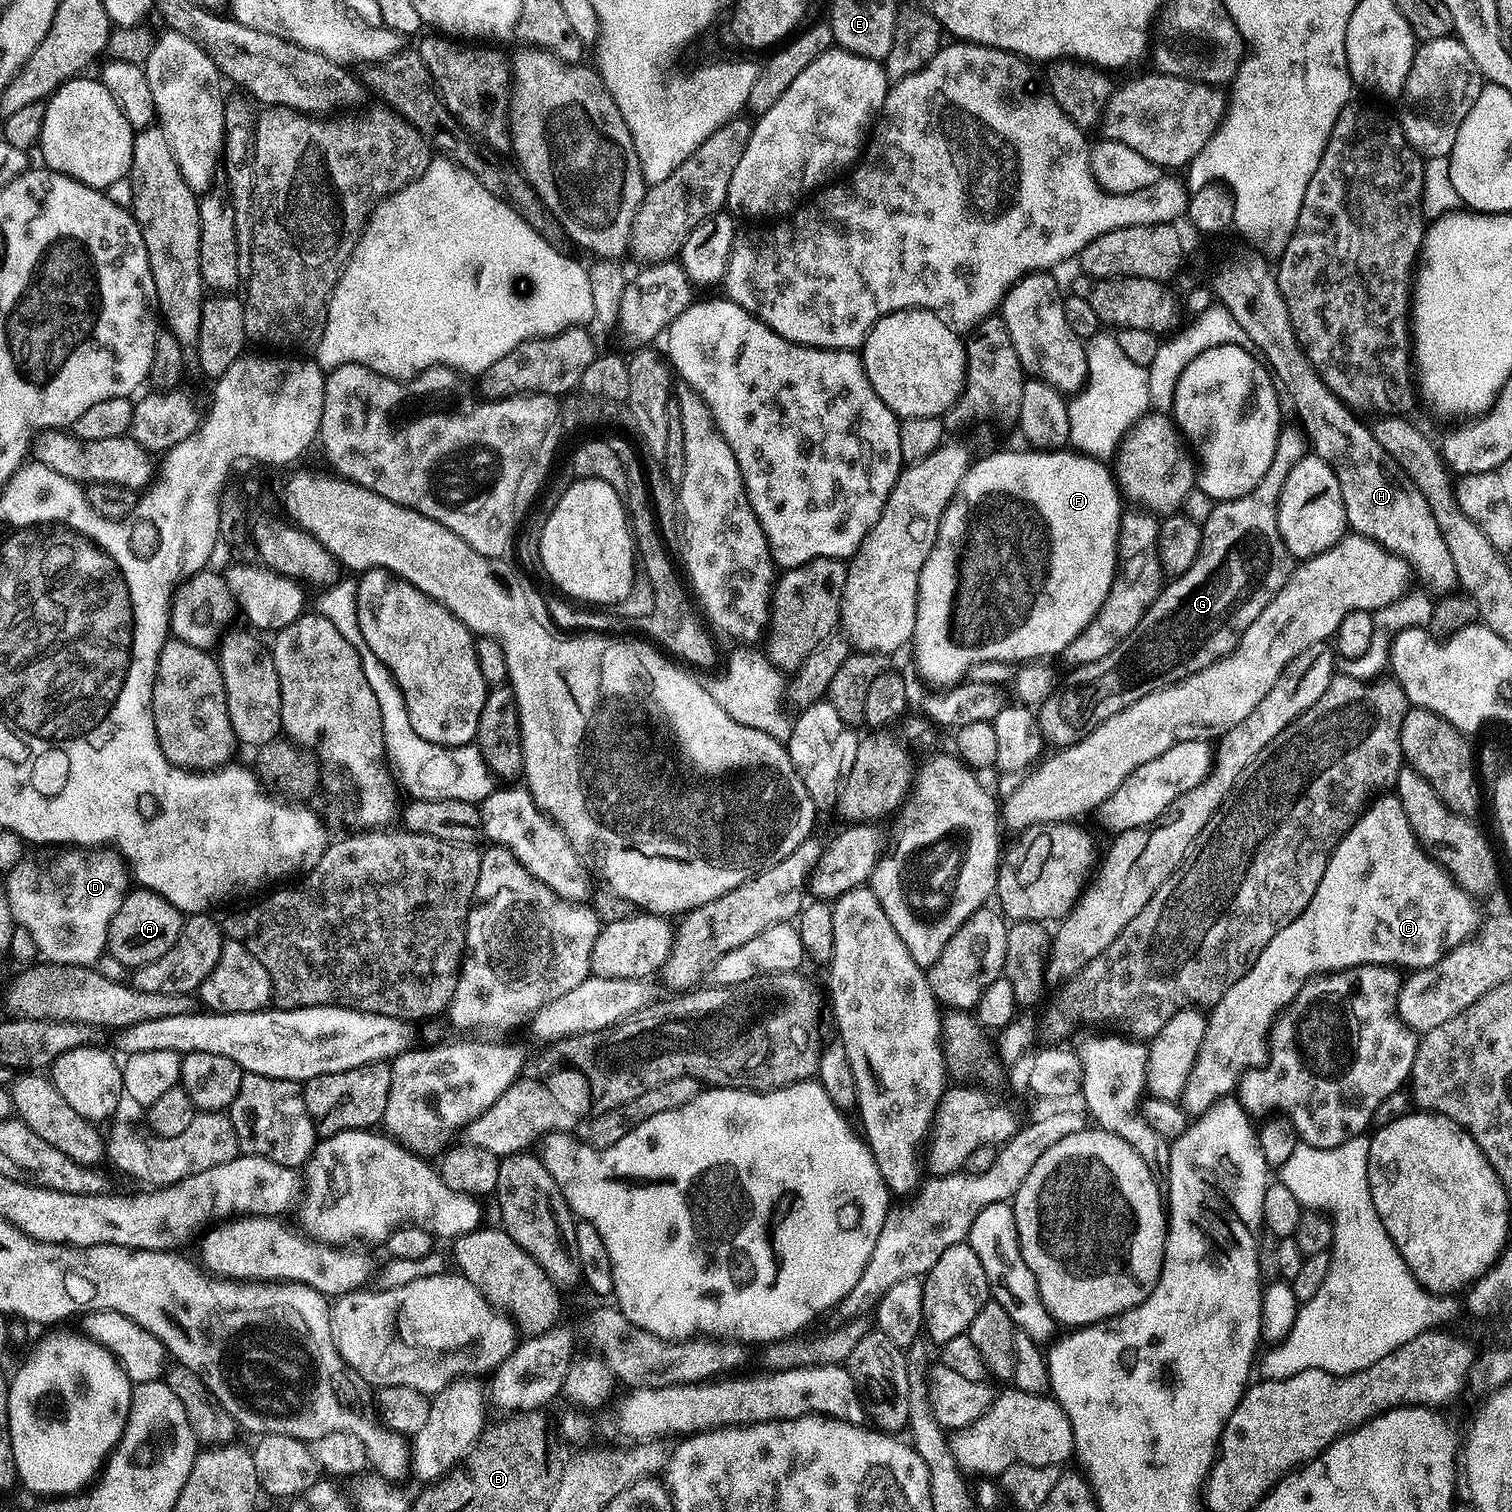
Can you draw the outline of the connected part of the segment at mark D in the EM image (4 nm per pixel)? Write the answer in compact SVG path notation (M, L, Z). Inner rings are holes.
M36 850L33 856L32 853L24 855L18 866L6 873L13 921L30 932L37 953L47 963L95 965L95 960L105 955L108 927L130 888L125 865L115 855L112 857L106 853L109 852L106 850L48 851L52 850Z

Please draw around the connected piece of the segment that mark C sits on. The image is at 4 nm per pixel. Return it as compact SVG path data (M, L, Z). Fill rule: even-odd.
M1395 794L1378 797L1359 816L1360 813L1331 845L1332 853L1330 848L1316 888L1304 908L1281 924L1274 938L1255 953L1254 959L1230 985L1226 994L1222 994L1217 1004L1211 1005L1206 1016L1202 1046L1184 1087L1182 1107L1186 1113L1199 1114L1212 1104L1223 1101L1227 1097L1224 1095L1239 1085L1245 1072L1259 1069L1267 1061L1272 1022L1300 993L1301 984L1325 974L1365 966L1391 966L1396 970L1429 968L1477 931L1482 920L1482 916L1476 913L1477 901L1420 847L1402 810L1402 802Z

